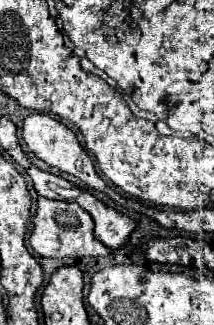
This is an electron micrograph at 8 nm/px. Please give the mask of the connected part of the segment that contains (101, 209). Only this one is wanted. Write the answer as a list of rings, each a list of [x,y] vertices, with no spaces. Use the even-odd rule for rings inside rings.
[[[81,189],[81,193],[79,193],[79,205],[95,221],[95,239],[105,243],[109,249],[121,247],[137,225],[129,215],[119,213],[113,207],[107,207],[105,203],[101,203],[97,197],[93,197],[85,189]]]

